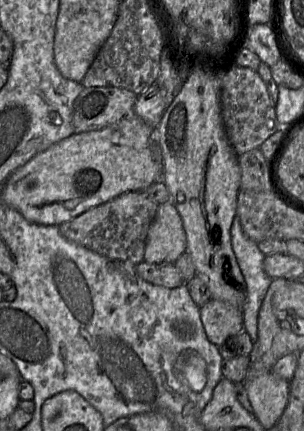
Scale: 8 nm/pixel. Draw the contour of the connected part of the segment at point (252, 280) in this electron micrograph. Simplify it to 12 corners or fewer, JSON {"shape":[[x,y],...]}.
{"shape":[[236,215],[231,244],[246,284],[244,331],[253,342],[272,278]]}

